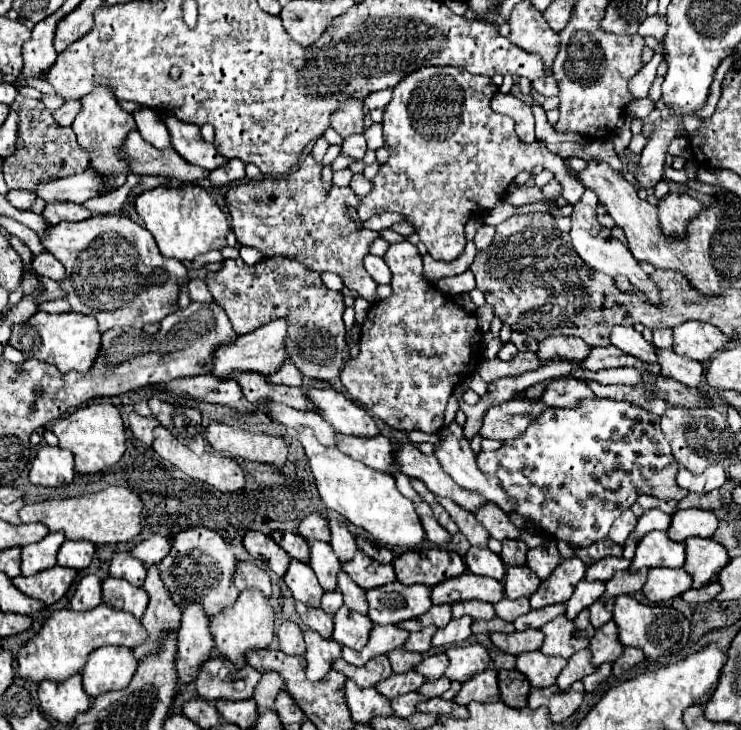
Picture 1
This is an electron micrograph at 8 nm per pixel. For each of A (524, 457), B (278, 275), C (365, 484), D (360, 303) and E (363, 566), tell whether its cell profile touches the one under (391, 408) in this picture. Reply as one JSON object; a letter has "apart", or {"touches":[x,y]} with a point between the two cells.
{"A":"apart","B":{"touches":[343,366]},"C":"apart","D":{"touches":[366,315]},"E":"apart"}

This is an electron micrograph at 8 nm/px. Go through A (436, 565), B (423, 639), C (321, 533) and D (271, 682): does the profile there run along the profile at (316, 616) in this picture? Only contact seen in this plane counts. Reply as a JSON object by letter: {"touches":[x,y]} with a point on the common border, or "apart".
{"A":"apart","B":"apart","C":"apart","D":"apart"}

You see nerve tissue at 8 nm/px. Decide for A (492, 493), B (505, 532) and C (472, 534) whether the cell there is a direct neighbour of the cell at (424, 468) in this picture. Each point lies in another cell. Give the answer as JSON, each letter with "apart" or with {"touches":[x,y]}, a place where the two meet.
{"A":{"touches":[455,481]},"B":{"touches":[480,506]},"C":{"touches":[455,503]}}

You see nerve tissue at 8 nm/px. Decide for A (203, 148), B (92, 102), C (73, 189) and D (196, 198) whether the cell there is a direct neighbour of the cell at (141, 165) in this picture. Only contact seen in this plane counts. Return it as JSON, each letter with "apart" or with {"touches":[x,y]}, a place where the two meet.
{"A":{"touches":[189,161]},"B":{"touches":[122,151]},"C":"apart","D":{"touches":[192,183]}}

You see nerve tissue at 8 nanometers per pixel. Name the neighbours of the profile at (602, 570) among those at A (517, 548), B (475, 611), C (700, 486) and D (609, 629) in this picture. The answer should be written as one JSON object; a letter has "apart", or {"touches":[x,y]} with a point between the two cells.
{"A":"apart","B":"apart","C":"apart","D":"apart"}

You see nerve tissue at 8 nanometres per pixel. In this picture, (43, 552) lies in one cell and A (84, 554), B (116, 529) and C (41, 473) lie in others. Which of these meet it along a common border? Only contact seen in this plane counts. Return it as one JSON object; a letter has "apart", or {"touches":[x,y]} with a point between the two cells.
{"A":{"touches":[57,552]},"B":{"touches":[58,531]},"C":"apart"}

